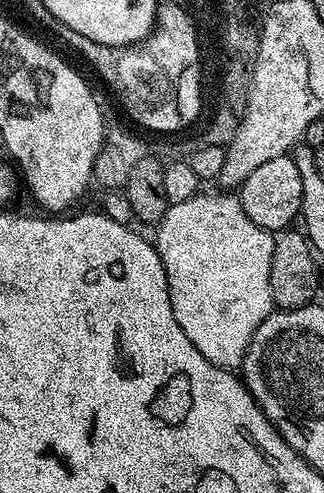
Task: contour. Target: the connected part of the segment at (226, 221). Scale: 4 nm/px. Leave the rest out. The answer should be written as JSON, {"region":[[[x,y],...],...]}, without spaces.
{"region":[[[200,193],[189,197],[189,201],[170,204],[165,217],[154,228],[153,242],[157,253],[161,257],[161,265],[165,265],[165,277],[169,281],[169,301],[173,305],[173,317],[177,317],[177,325],[181,325],[185,337],[189,337],[189,341],[193,341],[193,345],[197,345],[197,353],[201,353],[201,357],[205,357],[205,361],[209,361],[218,367],[239,369],[242,368],[243,358],[249,349],[249,341],[253,341],[253,333],[257,333],[261,321],[265,321],[265,317],[269,317],[272,311],[276,310],[273,301],[273,289],[271,288],[271,266],[273,265],[275,235],[270,231],[261,229],[261,225],[253,225],[253,221],[249,221],[249,217],[245,217],[245,209],[241,205],[238,194],[219,194],[223,195]]]}

